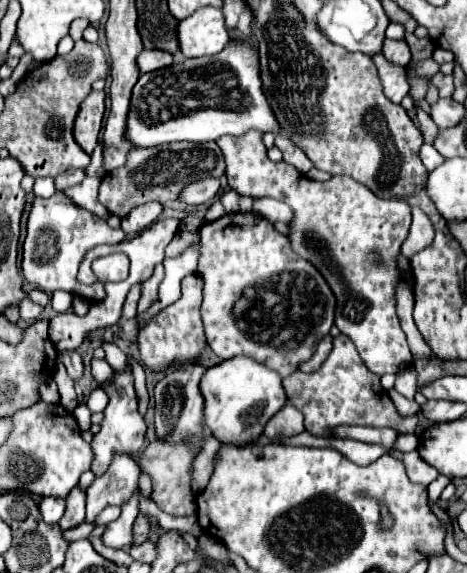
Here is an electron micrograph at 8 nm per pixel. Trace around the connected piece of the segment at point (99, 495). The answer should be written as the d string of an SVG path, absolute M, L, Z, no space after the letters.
M117 455L109 465L107 473L95 477L87 489L87 523L93 523L95 517L107 505L125 505L133 493L139 491L139 465L133 457Z

